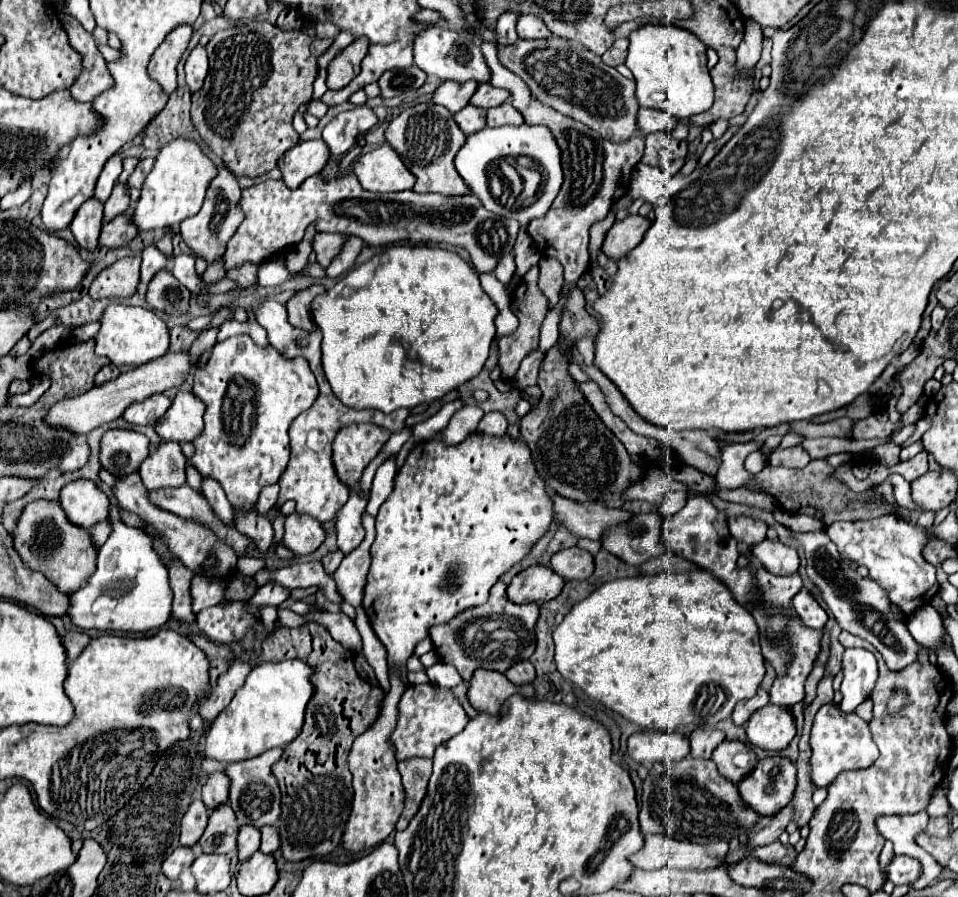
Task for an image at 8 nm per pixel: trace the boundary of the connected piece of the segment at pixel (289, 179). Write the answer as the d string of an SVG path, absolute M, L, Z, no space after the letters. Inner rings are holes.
M322 140L298 142L280 160L278 168L288 188L298 188L308 176L318 174L328 162L330 150Z

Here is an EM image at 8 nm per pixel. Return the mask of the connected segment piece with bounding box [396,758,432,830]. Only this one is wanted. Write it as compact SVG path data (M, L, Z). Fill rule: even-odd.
M426 758L402 760L398 762L398 772L402 774L402 786L406 790L406 818L398 820L396 830L404 830L414 818L414 814L418 812L426 796L428 780L432 774L432 760L426 760Z

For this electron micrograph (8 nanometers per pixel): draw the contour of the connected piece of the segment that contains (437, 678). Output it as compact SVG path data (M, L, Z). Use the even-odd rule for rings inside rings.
M436 662L434 666L430 666L426 670L426 674L428 674L432 684L442 686L442 688L454 688L454 686L458 686L462 682L462 676L452 666L446 666L442 662Z

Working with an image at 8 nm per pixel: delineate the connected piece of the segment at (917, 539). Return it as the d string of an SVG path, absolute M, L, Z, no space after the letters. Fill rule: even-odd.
M882 516L868 522L834 522L830 528L826 528L826 534L838 546L840 556L866 566L870 570L870 578L874 578L880 586L886 586L892 604L896 604L906 616L930 604L930 600L936 596L940 588L936 570L922 558L922 546L928 542L924 528L912 526L898 516Z

